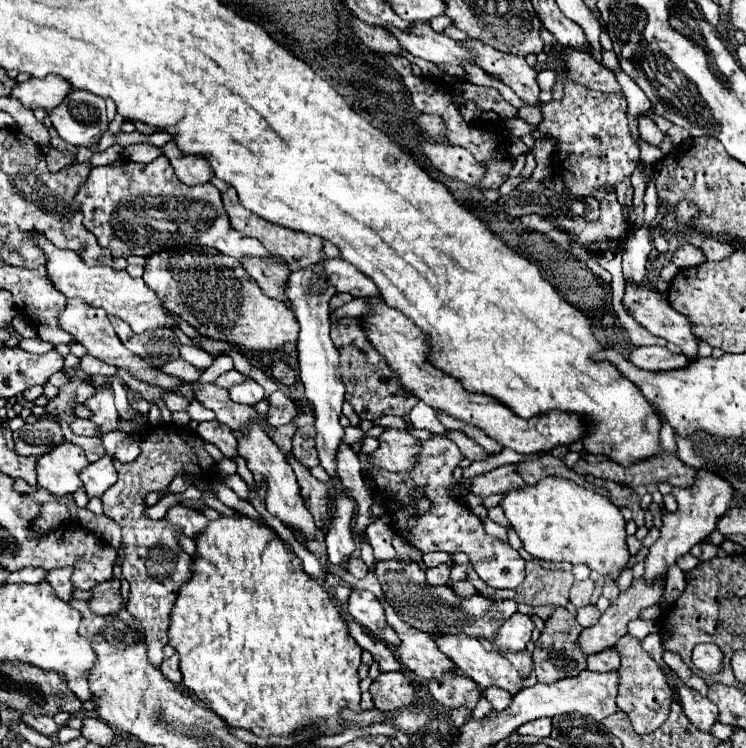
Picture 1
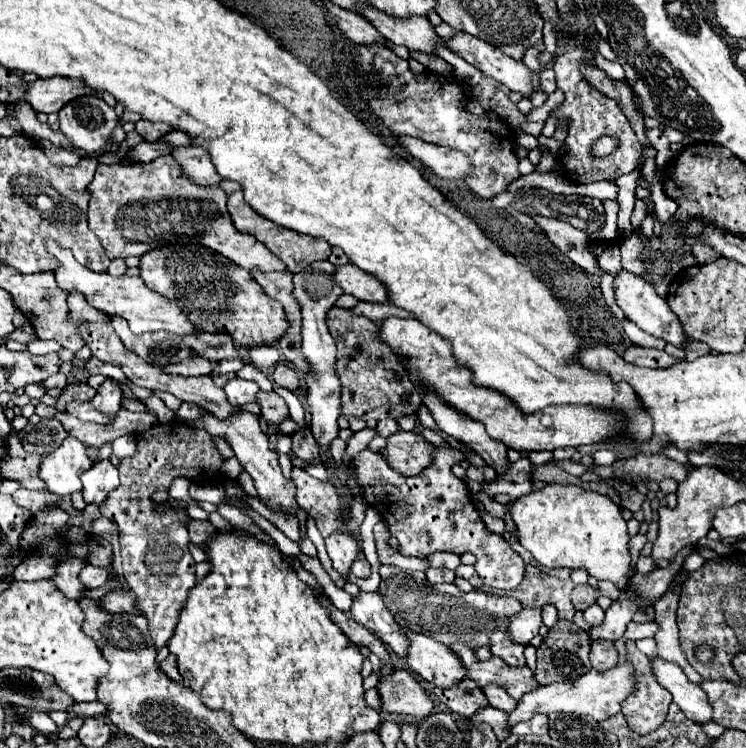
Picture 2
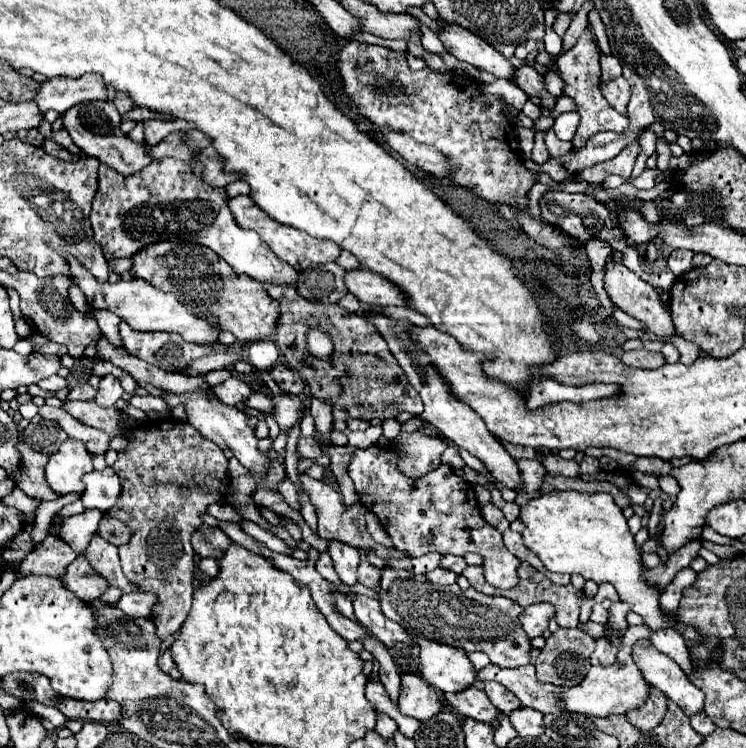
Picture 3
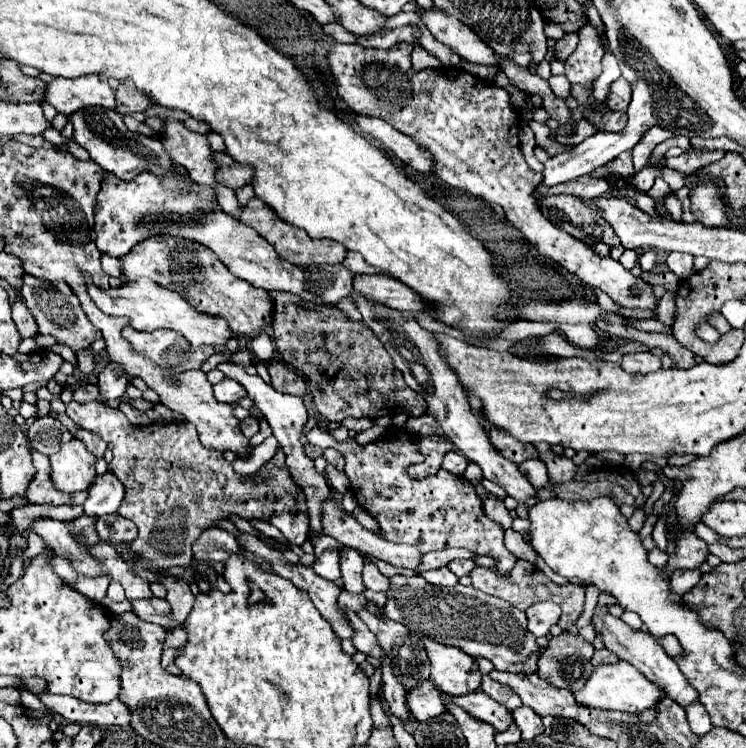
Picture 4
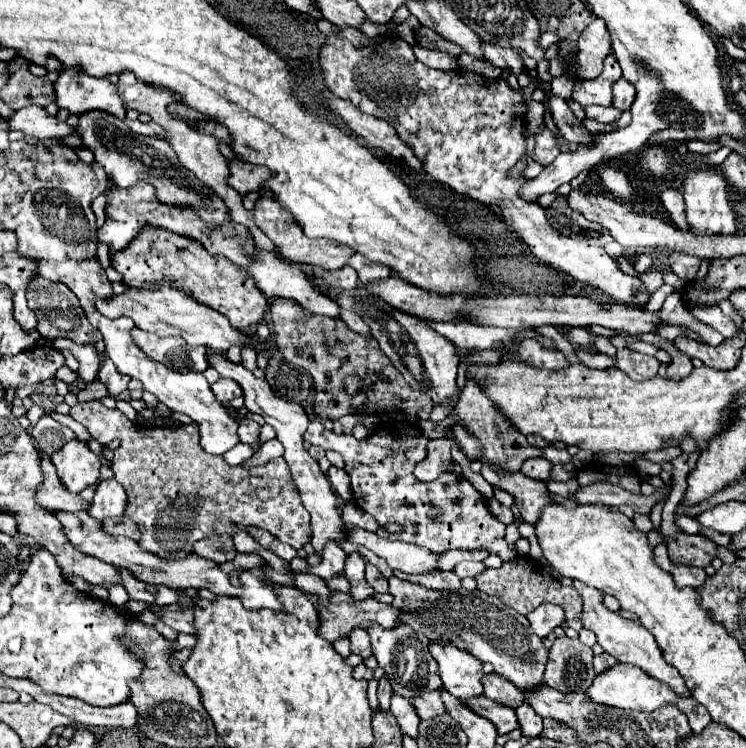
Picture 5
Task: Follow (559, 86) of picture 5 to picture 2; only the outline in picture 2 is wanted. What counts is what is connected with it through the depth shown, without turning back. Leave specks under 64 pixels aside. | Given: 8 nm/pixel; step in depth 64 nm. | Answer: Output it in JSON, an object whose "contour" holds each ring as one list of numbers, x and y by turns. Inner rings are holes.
{"contour":[[544,68,544,70,540,72,540,88,542,88,542,92,546,92,546,94,550,94,550,92,556,90,556,78,554,78,552,68]]}

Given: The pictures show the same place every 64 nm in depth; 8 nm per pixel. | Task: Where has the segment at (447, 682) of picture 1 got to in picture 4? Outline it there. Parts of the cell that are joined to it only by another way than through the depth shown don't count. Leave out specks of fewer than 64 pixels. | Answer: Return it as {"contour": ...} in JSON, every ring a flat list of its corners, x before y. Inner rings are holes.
{"contour":[[482,690,464,694,464,696,454,696,452,702,454,702,456,706,464,708,470,716,492,724,498,732,506,730,506,728,512,724,510,712,508,712,504,706,496,704,496,702,494,702,488,694,484,694]]}

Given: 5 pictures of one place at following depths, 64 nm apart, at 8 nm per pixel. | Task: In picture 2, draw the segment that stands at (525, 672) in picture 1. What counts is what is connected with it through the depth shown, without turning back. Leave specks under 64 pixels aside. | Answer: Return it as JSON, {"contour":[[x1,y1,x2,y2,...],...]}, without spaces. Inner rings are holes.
{"contour":[[380,566,380,596,384,598,386,608,400,626,422,632,442,644,454,644,456,640,472,644,472,648,490,646,494,656,504,658,510,666,526,666,524,646,512,644,504,630,498,630,498,614,516,614,522,610,522,604,516,598,490,596,480,590,460,592,454,584,428,584,424,572,402,570,398,566],[492,630,492,640,490,640]]}

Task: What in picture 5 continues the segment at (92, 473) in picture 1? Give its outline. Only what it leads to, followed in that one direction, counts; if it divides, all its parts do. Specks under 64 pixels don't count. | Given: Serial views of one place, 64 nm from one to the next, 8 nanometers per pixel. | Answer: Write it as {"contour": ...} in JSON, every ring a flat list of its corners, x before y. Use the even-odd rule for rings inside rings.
{"contour":[[108,478,98,482,94,500,88,506,88,514,96,520,102,520,104,516,122,516,124,506,126,506,126,492,122,484,118,484,114,478]]}

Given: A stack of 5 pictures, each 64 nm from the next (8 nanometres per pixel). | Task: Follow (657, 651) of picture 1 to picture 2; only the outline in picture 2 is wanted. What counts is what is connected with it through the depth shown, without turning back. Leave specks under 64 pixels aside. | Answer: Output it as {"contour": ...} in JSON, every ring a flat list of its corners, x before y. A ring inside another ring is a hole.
{"contour":[[645,638,637,640,636,647,649,658,657,657,657,648,654,638]]}

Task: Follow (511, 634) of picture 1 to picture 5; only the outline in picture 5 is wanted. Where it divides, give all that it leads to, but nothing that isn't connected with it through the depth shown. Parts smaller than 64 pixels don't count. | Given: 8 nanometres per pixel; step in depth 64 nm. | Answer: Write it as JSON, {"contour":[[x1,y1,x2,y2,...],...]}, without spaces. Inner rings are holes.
{"contour":[[544,602,538,608,534,608,526,618,530,620,530,626,532,626,534,634,540,636,540,638,544,638,556,626,560,626,564,622,564,610,560,606,556,606,556,604]]}

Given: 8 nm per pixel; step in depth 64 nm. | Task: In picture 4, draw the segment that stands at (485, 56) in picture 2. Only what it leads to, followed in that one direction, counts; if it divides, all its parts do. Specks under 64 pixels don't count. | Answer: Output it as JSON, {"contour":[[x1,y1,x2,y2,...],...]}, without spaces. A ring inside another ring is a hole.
{"contour":[[432,8,428,12,420,10,420,16,426,28,432,32,432,36,448,48,452,48,452,52,456,52,462,60,502,70,502,64,498,56,492,52,492,48,488,48,488,44,484,44,470,28,460,24,460,20,444,16,444,12,440,12,438,8]]}

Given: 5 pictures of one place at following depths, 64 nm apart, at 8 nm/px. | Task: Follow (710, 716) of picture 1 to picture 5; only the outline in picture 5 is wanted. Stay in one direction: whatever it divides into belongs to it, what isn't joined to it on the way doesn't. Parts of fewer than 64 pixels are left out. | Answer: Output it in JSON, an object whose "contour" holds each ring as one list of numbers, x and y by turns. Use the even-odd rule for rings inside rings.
{"contour":[[574,580,574,586,578,588,578,592,580,592,582,600,584,600,584,612,582,612,582,616,580,616,582,622,584,622,584,628,588,628,588,630,592,630,592,632,596,634,598,644,600,644,610,656,614,656,614,658,616,658,618,662,622,662,622,664,632,664,632,666,642,668,648,676,652,676,652,678,656,678,656,680,668,684,668,686,670,686,678,696,682,696,682,698,692,696,692,692,686,688,686,684,684,684,680,672,676,672,676,668,664,660,664,654,662,654,660,646,656,644,654,636,652,636,642,624,624,620,620,614,610,612,610,610,602,604,602,592,600,592,600,590,590,588,590,586,586,586,586,584,580,582,580,580]]}

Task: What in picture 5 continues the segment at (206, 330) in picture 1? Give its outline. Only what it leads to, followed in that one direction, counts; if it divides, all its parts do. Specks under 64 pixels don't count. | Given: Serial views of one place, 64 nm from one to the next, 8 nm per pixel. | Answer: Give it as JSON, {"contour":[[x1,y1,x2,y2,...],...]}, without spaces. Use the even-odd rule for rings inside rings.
{"contour":[[144,228,140,236,124,250,110,252,112,266,122,274,124,284,128,286,152,286,152,284,170,284,174,288,184,290,196,302,224,314,232,328,240,332,252,330,256,324,264,322,264,314,268,310,268,298,240,272,240,268,232,268,224,256,212,256,208,250,186,236,178,236,174,232,162,228]]}

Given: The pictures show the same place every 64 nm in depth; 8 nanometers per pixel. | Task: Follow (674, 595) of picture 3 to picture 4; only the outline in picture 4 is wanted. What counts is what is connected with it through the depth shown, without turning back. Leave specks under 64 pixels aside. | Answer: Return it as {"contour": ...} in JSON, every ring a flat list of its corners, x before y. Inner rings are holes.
{"contour":[[676,570,670,578,672,592,682,596,684,592,692,590,700,580,700,570]]}

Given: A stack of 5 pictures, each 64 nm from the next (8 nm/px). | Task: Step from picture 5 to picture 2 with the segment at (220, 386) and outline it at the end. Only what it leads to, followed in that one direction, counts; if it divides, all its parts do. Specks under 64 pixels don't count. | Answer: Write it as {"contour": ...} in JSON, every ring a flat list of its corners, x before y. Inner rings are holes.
{"contour":[[234,378,224,386,224,392,226,392,226,398,228,398,230,404,244,406,244,404,256,402,256,394,260,392,260,388,254,382,248,382,248,380,242,380,242,378]]}

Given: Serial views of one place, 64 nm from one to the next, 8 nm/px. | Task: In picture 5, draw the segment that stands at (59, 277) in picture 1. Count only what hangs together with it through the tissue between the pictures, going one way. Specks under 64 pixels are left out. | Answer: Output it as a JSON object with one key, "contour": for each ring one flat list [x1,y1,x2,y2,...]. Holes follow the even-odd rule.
{"contour":[[160,286,160,288,126,288,122,294,112,296,108,300,96,298,96,308,106,318,120,318,128,316,134,320,136,328,144,332,154,332,158,336,182,336,190,348,208,346,214,352,226,352,232,344,244,346,248,342,248,336,242,332,236,332,228,318,220,312,198,304,190,296,186,296,182,290,172,286]]}

